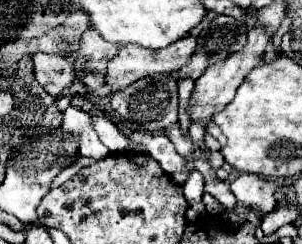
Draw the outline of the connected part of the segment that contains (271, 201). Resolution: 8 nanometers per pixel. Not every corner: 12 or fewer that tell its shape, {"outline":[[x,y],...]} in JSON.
{"outline":[[241,174],[231,192],[261,216],[277,206],[273,180]]}

